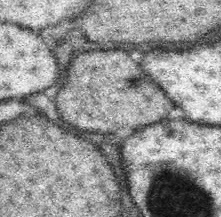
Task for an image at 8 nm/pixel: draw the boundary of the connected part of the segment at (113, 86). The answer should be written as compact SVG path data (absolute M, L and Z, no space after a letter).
M92 50L76 54L64 88L56 96L56 108L64 122L86 132L116 132L120 128L140 128L160 122L174 104L148 80L142 68L124 50Z

